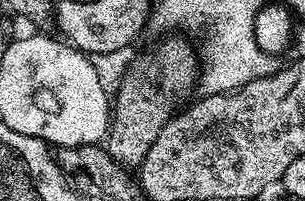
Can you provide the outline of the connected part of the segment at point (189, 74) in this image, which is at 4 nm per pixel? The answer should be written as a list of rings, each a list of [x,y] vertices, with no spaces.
[[[170,33],[167,39],[162,39],[155,45],[154,51],[147,53],[143,59],[138,59],[130,67],[130,72],[122,79],[118,87],[118,100],[112,103],[112,118],[104,140],[104,148],[118,164],[126,169],[141,168],[144,157],[148,157],[148,149],[152,149],[152,141],[160,137],[160,129],[179,110],[181,99],[189,100],[195,94],[196,84],[200,79],[200,55],[185,39],[182,33]]]

